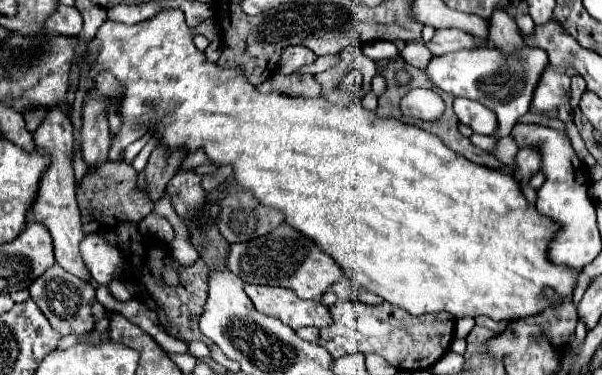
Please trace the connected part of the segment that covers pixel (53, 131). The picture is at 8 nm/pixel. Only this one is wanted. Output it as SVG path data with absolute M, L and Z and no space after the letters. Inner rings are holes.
M52 109L48 113L48 117L44 119L44 125L34 133L36 149L50 157L50 165L46 167L46 171L40 177L32 213L34 213L34 221L44 225L52 237L56 263L62 265L68 273L72 273L80 279L88 279L90 273L84 267L80 253L78 253L78 245L84 239L84 231L82 231L82 221L80 221L76 197L74 197L76 179L74 179L74 169L72 169L72 147L74 147L74 133L72 131L74 131L74 127L72 127L70 117L60 113L58 109Z

